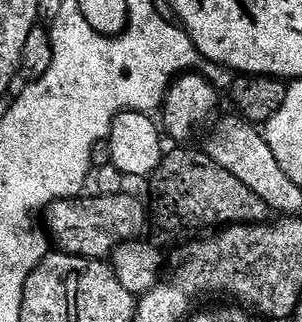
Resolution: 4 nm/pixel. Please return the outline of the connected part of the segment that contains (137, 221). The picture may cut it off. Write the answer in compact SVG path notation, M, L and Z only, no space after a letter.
M85 194L69 200L57 200L45 209L45 231L53 247L67 256L83 256L85 260L102 260L109 257L114 249L143 235L148 208L134 196L123 194L112 198L96 198Z

